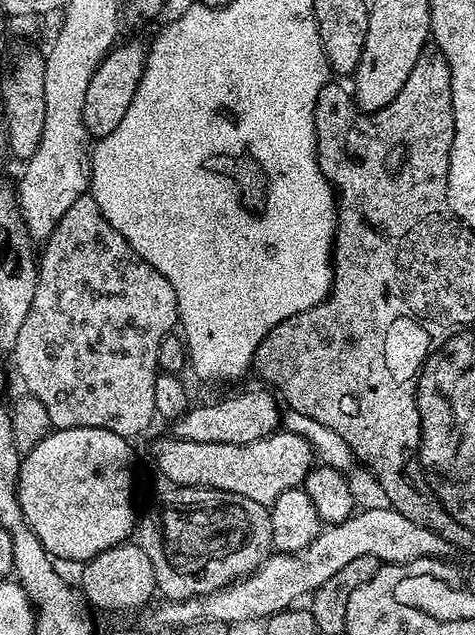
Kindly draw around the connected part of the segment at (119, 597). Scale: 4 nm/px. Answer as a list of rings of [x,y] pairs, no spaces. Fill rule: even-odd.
[[[135,541],[121,542],[119,546],[98,552],[98,556],[89,558],[83,563],[81,570],[84,571],[80,574],[78,589],[95,609],[97,606],[100,610],[136,610],[139,606],[146,605],[152,597],[157,597],[154,564],[150,564],[150,556],[146,556],[146,552]]]

